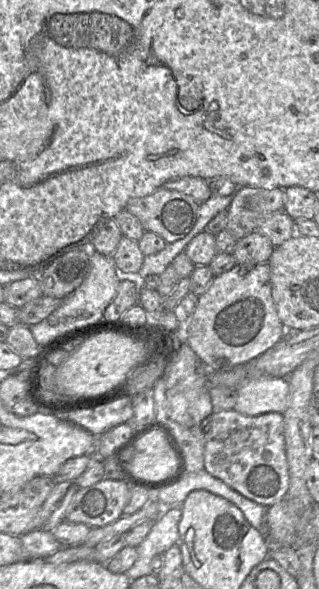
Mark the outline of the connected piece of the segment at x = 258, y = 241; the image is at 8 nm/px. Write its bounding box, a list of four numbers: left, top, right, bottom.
[232,230,273,266]

